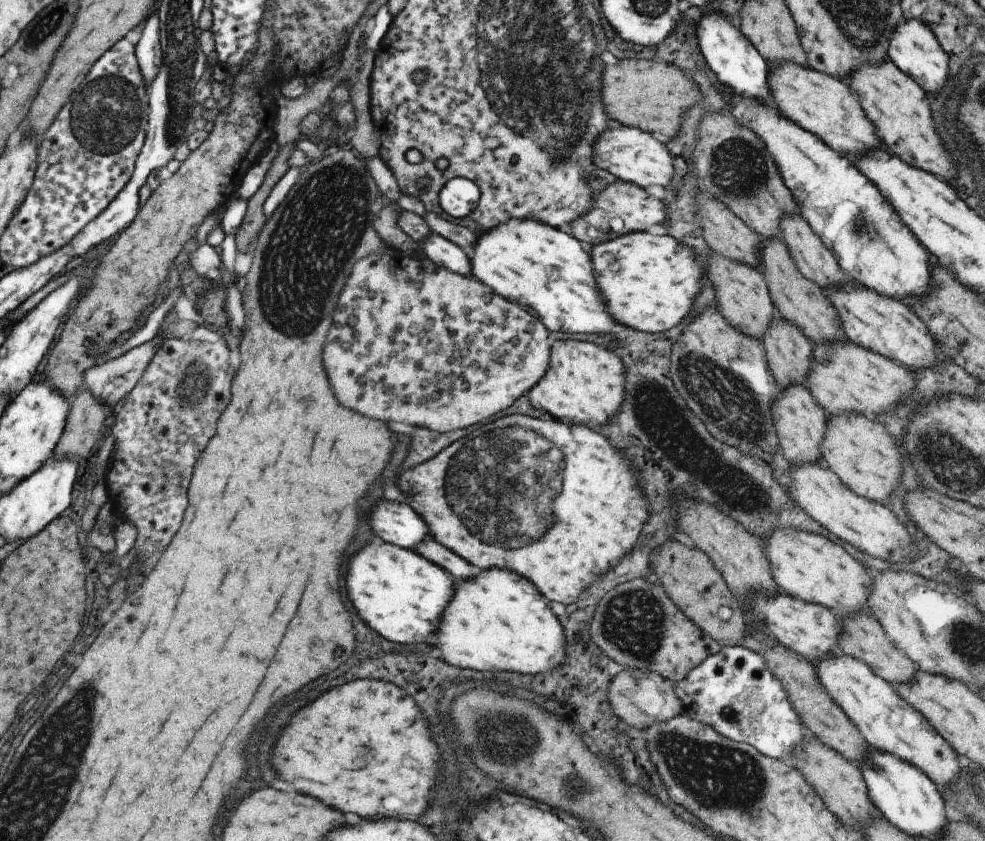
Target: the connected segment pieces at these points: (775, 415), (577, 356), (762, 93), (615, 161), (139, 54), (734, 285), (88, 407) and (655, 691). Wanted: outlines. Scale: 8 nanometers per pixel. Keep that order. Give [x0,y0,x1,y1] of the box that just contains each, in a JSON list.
[[770,383,826,465],[526,338,623,426],[696,11,772,106],[593,125,673,188],[134,12,161,87],[707,252,776,339],[51,387,109,460],[607,668,682,729]]

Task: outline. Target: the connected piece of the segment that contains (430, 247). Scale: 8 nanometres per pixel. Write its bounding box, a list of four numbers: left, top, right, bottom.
[420,231,473,278]

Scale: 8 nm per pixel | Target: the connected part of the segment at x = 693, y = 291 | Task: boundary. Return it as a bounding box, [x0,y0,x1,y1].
[588,231,702,332]

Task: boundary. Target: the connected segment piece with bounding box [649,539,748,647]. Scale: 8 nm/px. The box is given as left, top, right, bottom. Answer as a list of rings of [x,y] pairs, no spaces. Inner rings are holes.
[[[667,540],[651,554],[651,578],[658,582],[665,590],[669,601],[689,620],[693,622],[705,635],[713,638],[720,646],[741,646],[745,636],[748,635],[742,612],[731,596],[721,574],[713,567],[710,559],[701,552],[683,546],[677,540]],[[721,606],[731,610],[727,620],[721,620],[718,614]]]

